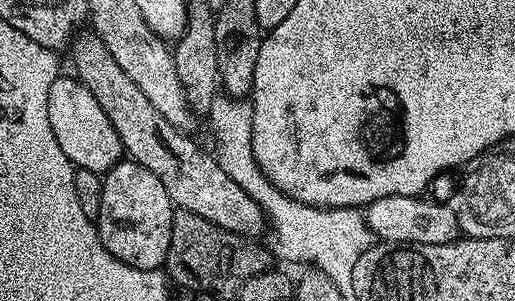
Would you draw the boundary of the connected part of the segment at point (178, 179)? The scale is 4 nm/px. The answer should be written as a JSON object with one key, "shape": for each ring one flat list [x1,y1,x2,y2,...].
{"shape":[[91,29,81,30,70,44,71,51,71,70,75,78,84,83,90,93,94,93,94,101,98,101,98,105,102,105,102,113,110,117,110,125,114,125,114,131,118,133,124,155,131,162,150,169,150,173,162,181,173,208,198,213,198,217,206,217,206,221,247,239,259,240,263,231,265,234,264,214,258,201,250,197,247,187,234,182,226,169,222,169,219,159,209,152,208,156,188,133,170,125,170,121,166,121,166,117,154,109,146,93,142,93,142,89,138,89,138,85,134,85,134,81,122,73,102,37,98,37]]}

